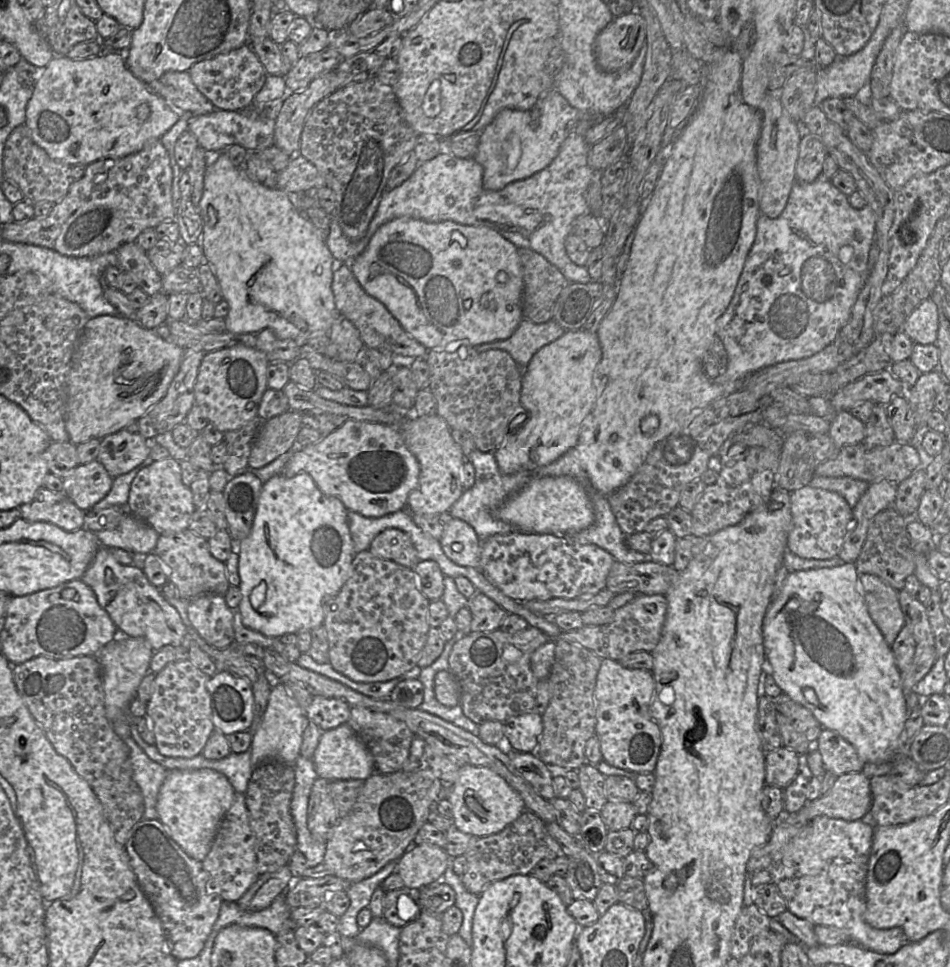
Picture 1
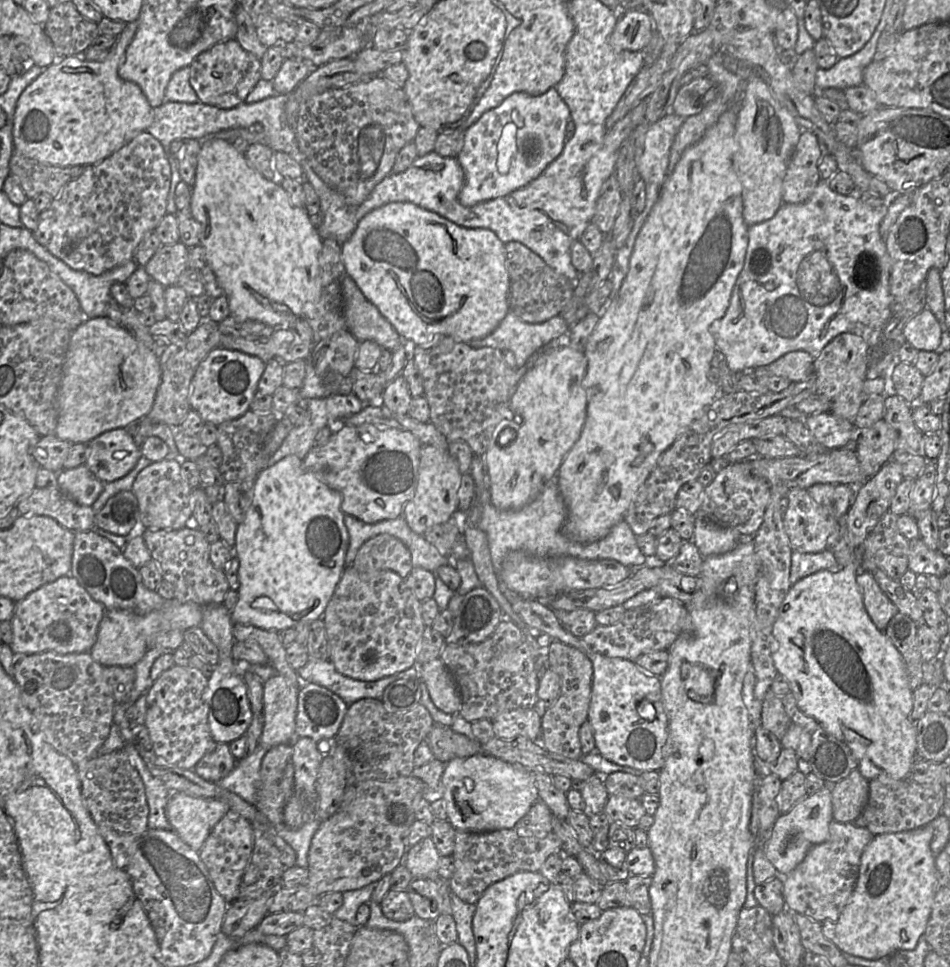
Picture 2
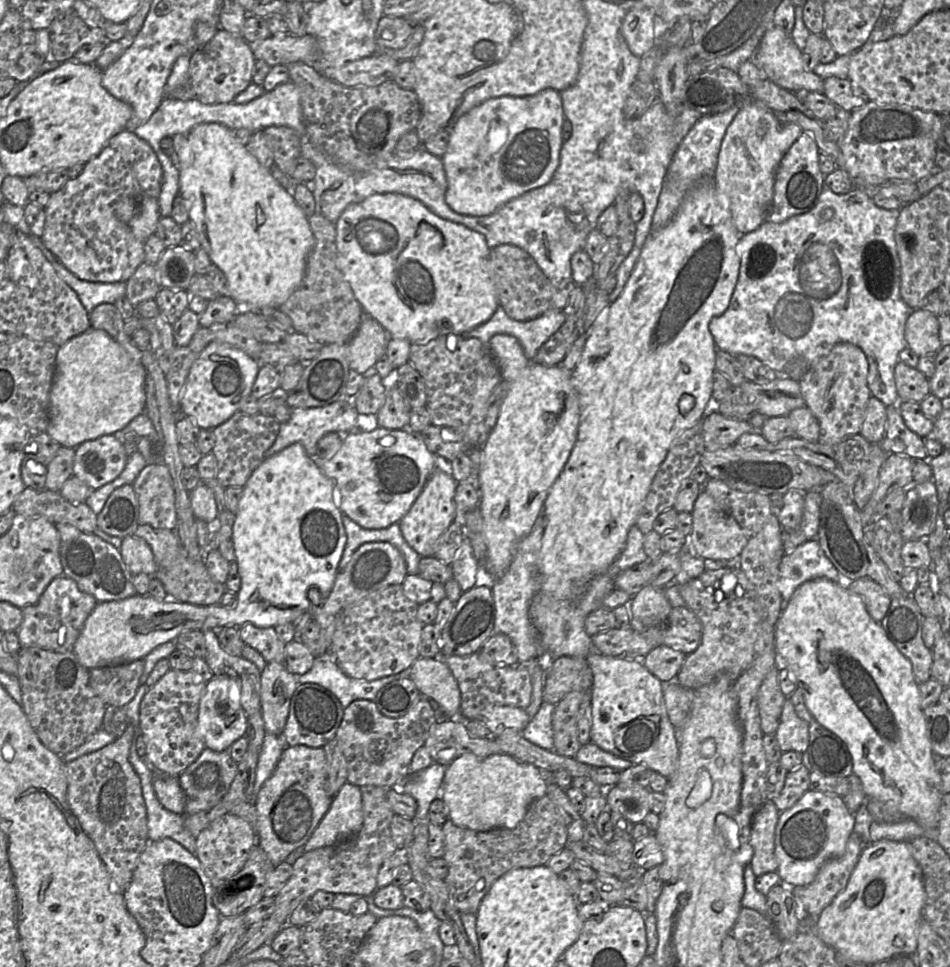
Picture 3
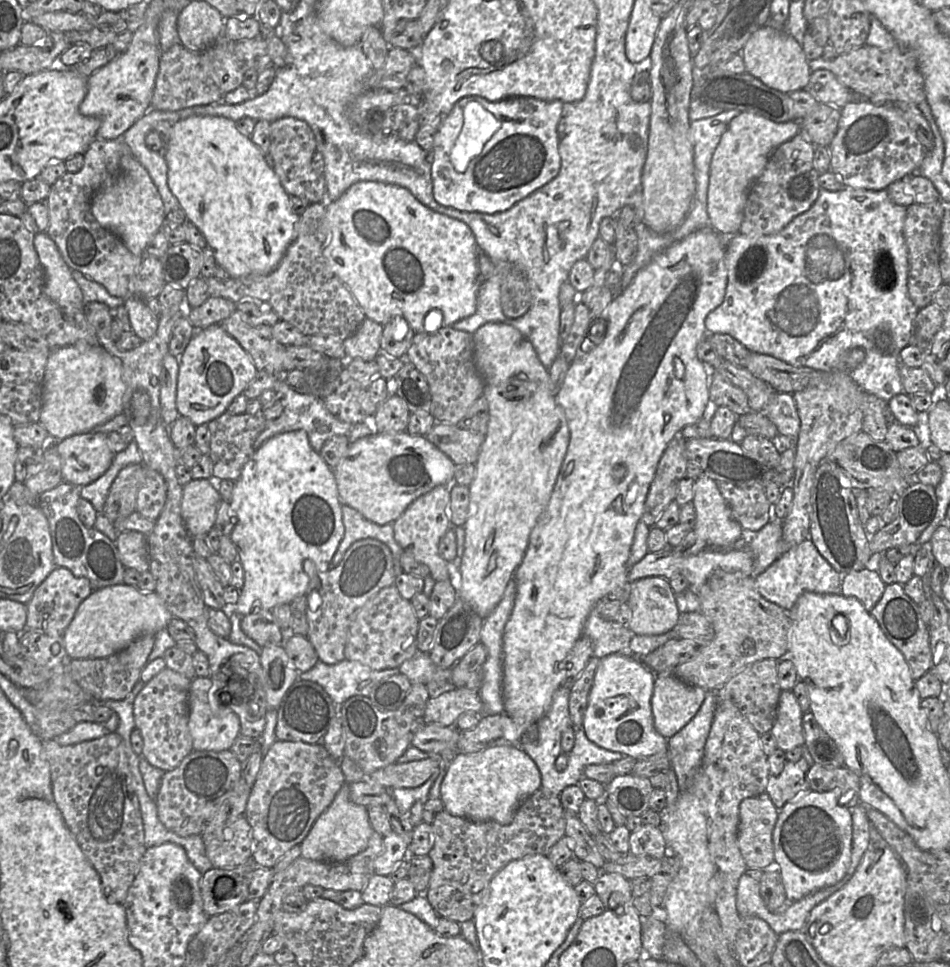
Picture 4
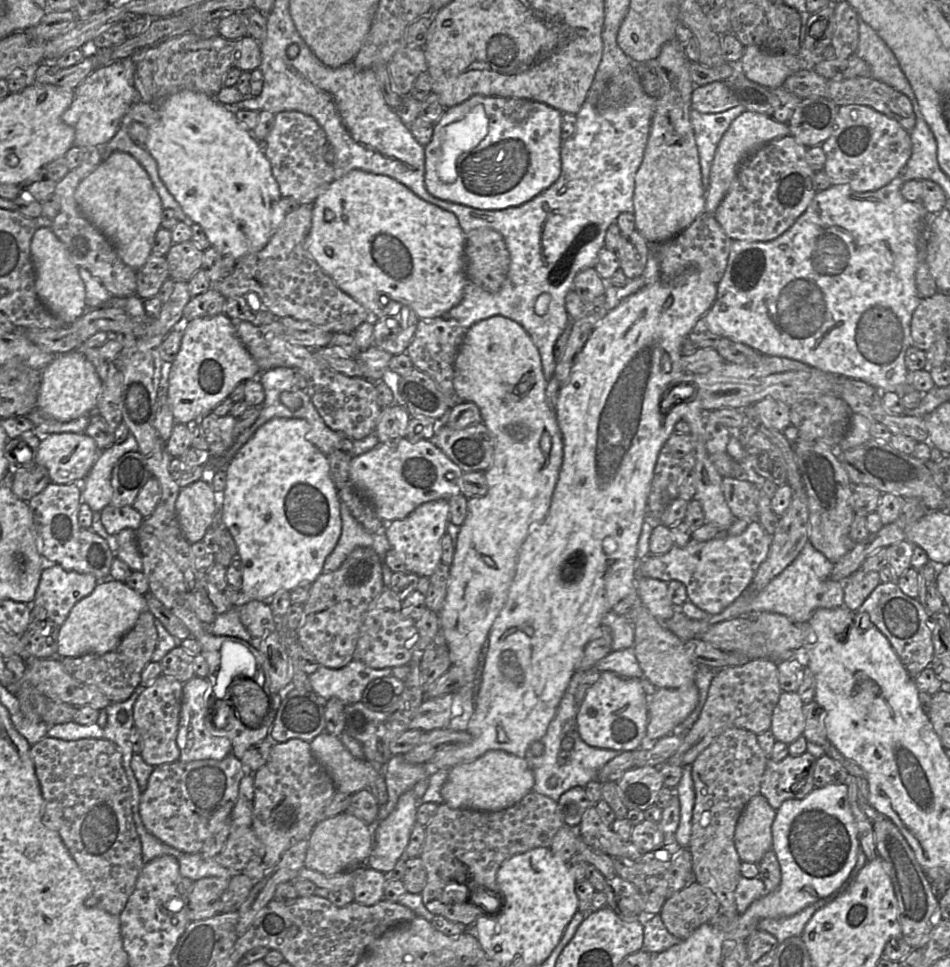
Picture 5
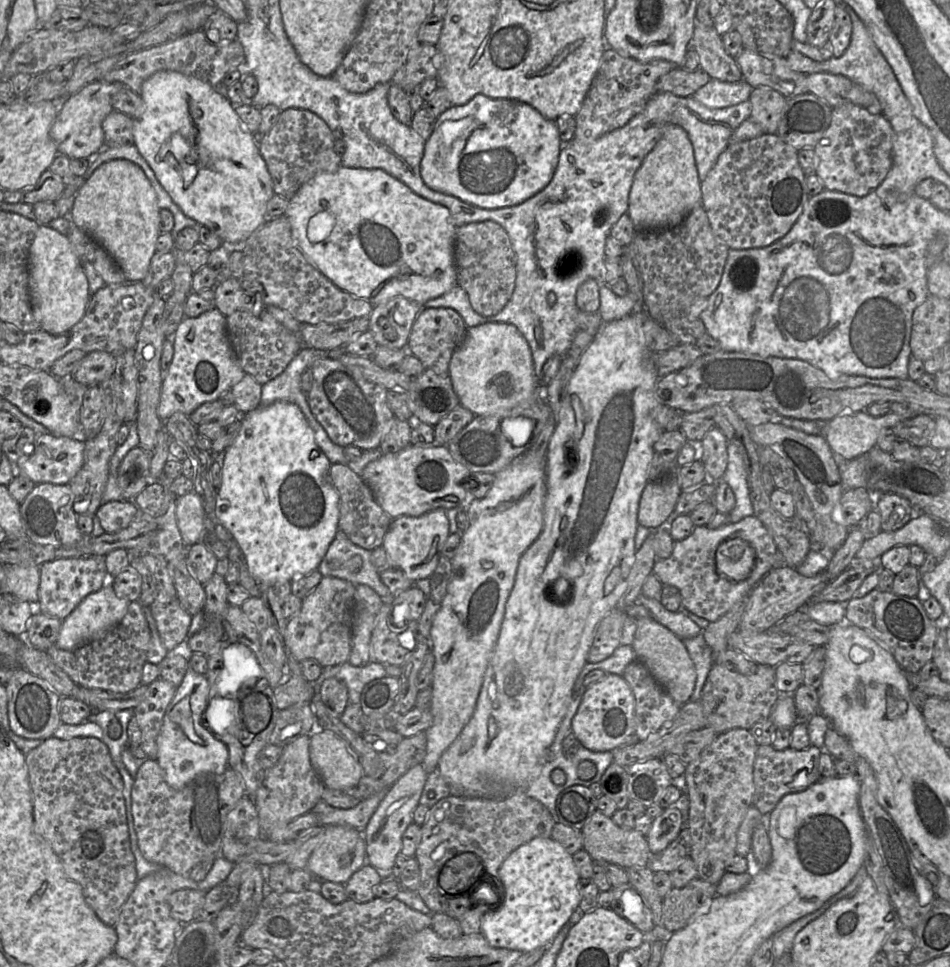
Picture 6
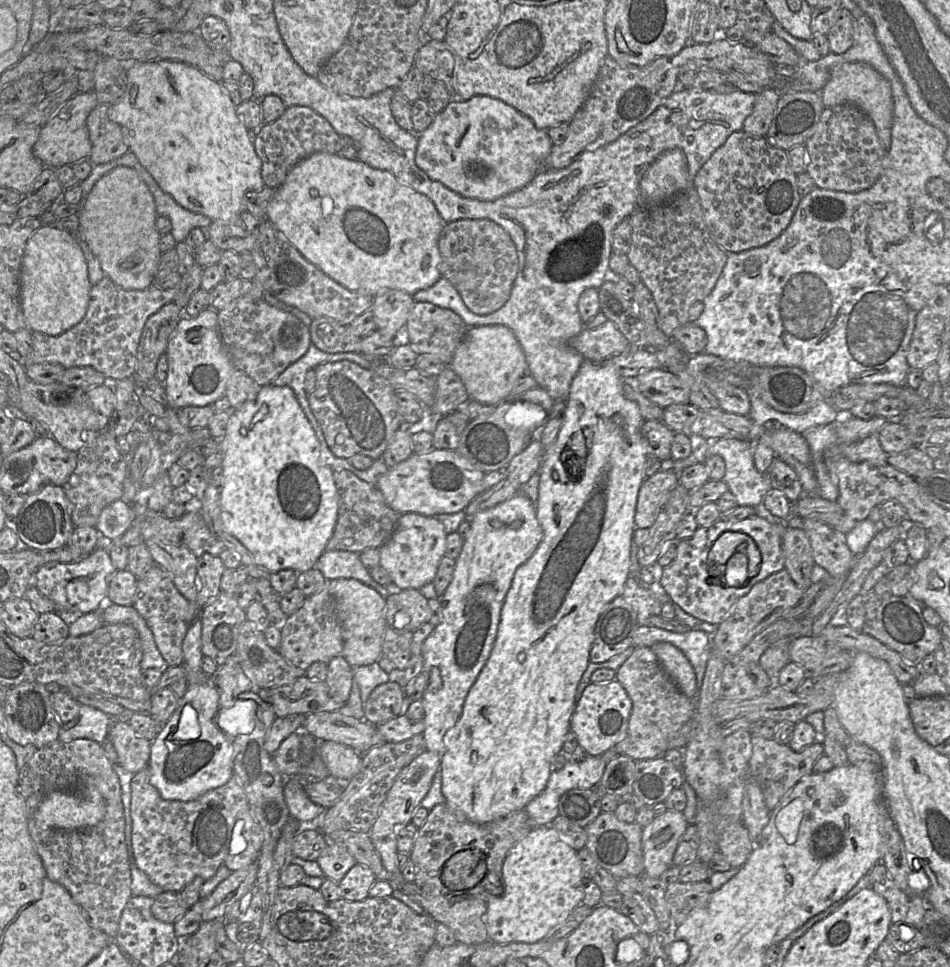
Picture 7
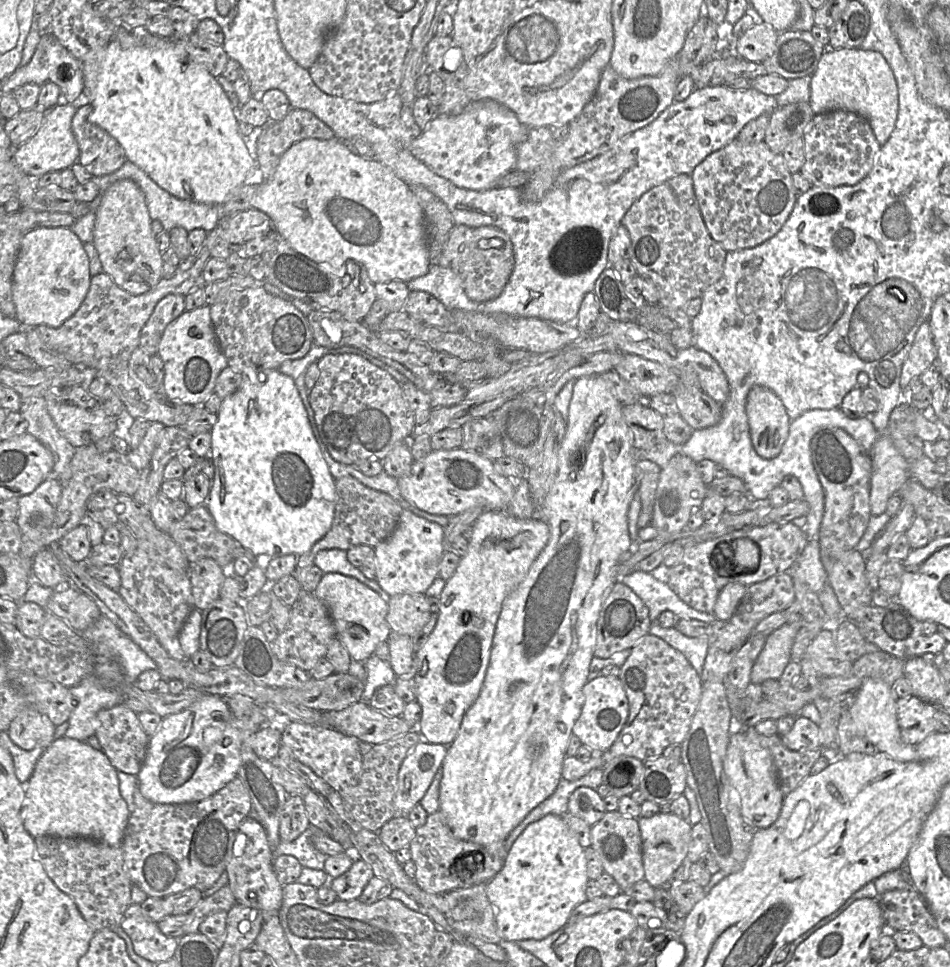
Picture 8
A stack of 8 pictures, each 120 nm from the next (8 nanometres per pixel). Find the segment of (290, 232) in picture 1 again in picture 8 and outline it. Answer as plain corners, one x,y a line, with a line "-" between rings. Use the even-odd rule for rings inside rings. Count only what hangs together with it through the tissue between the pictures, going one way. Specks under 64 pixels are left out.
138,30
142,33
141,45
131,49
123,49
118,42
111,40
105,50
105,57
102,61
102,69
98,77
98,83
90,105
93,110
88,116
88,121
99,126
117,140
123,148
126,160
134,163
144,171
159,187
172,196
194,202
220,206
232,189
243,185
245,180
256,170
256,158
250,154
245,139
238,131
238,123
235,117
235,110
231,106
222,87
216,78
206,68
192,60
184,49
174,44
170,38
164,38
148,33
146,30

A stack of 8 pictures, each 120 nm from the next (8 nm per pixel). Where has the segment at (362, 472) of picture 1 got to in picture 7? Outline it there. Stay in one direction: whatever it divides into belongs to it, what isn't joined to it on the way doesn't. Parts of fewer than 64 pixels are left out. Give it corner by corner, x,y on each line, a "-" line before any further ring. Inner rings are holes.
432,449
425,454
413,453
381,475
377,488
387,504
397,513
418,513
426,517
464,511
482,491
486,473
475,467
456,450

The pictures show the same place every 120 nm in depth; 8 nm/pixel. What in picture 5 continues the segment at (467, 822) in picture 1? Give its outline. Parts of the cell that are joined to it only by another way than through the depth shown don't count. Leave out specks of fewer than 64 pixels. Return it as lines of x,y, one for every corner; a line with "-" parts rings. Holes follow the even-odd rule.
489,750
479,758
450,769
441,794
444,803
453,809
500,811
513,806
534,785
533,771
526,758
503,750

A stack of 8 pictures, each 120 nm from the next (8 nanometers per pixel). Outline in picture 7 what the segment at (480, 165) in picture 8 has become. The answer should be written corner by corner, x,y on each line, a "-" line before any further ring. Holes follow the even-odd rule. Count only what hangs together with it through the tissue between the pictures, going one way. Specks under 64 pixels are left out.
485,95
468,100
453,98
438,114
432,124
418,135
416,165
431,179
441,182
458,194
491,201
517,191
530,183
543,169
553,143
547,131
537,129
534,123
514,107

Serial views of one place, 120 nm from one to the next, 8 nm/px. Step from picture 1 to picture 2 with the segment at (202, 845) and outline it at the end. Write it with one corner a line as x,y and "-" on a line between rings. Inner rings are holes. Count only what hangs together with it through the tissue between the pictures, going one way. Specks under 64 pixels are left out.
172,792
166,815
172,830
191,849
198,852
213,827
230,810
227,803

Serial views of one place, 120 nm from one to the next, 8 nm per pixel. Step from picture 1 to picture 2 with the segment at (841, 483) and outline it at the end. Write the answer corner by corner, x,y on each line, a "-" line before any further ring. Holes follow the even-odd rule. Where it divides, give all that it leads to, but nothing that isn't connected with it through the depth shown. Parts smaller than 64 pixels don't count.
833,483
814,484
806,490
818,504
830,509
837,519
848,513
856,493
853,486

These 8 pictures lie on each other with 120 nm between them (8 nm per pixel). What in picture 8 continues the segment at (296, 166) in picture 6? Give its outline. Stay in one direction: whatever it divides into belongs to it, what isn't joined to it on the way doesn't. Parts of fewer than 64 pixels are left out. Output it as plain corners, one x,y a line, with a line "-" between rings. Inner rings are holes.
290,109
281,120
258,127
263,127
263,131
256,142
255,158
264,181
273,175
281,156
295,143
309,138
336,137
323,121
302,109

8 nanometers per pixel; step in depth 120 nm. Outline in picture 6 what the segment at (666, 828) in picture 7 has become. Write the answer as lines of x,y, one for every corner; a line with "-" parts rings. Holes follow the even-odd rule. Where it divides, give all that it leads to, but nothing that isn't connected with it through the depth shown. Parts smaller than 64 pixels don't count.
669,807
652,821
646,835
651,854
663,851
680,833
682,815
678,808

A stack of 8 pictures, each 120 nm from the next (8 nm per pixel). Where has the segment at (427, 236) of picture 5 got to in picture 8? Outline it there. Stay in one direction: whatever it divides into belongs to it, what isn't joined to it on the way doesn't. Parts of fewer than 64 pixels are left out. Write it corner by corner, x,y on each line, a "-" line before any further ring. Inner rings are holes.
334,137
333,139
330,139
330,140
320,140
320,139
309,138
309,139
301,140
299,142
295,143
294,145
292,145
281,156
279,164
277,165
273,175
269,179
263,181
261,184
258,185
258,187
254,193
254,196
250,201
250,208
254,208
256,210
259,210
259,211
265,213
270,218
270,220
274,226
274,229
276,230
278,235
280,235
290,245
290,247
292,249
294,249
295,251
297,251
301,255
307,257
308,259
314,261
318,264
323,264
325,266
328,266
336,275
338,275
339,277
345,277
349,281
350,281
350,279
354,280
353,274
355,274
355,272
358,270
358,269
354,269
354,267
353,267
354,262
358,263
360,265
363,265
365,267
367,274
368,274
368,277
373,284
390,282
393,280
400,280
402,282
407,283
408,281
410,281
412,279
424,276
425,274
427,274
432,262
430,260
429,251
428,251
427,228
426,228
424,213
423,213
423,209
422,209
421,205
419,204
416,196
414,195
414,193
410,189
409,185
407,185
405,182
400,180
393,173
393,171
390,168
384,166
383,164
381,164
377,160
366,160
362,157
354,155
344,146
344,144
342,143
341,140
346,140
346,139
338,139
337,137

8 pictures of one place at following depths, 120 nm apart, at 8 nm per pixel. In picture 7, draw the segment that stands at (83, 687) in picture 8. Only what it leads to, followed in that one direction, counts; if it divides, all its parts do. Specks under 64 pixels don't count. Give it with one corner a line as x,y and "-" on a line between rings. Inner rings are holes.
80,705
78,723
71,729
60,730
58,739
71,742
76,739
90,739
103,743
108,739
109,729
113,720
110,715
87,705

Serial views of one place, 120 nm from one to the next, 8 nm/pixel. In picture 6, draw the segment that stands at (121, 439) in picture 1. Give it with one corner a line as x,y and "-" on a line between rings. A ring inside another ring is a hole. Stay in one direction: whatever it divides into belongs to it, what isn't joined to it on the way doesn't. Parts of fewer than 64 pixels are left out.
47,433
37,435
34,450
29,456
23,455
14,469
15,475
24,475
35,484
51,483
55,485
68,484
78,473
84,462
85,442
64,436

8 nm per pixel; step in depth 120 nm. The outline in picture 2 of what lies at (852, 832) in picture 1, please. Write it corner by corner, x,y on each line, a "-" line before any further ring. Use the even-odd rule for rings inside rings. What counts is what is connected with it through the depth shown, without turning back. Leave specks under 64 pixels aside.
834,819
829,832
826,842
813,846
792,872
782,876
786,908
820,923
828,919
838,920
856,887
862,854
874,837
867,827

